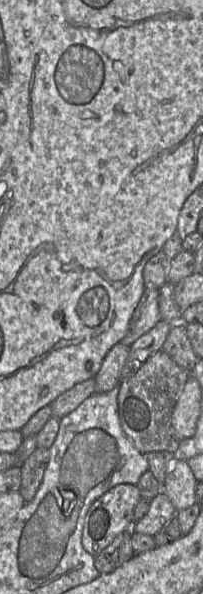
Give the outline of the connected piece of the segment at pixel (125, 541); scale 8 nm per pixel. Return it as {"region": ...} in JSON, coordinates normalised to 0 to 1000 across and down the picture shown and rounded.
{"region":[[[650,894],[586,899],[557,912],[468,939],[468,953],[493,966],[542,965],[660,936],[645,918]]]}

